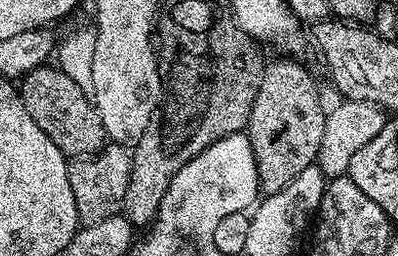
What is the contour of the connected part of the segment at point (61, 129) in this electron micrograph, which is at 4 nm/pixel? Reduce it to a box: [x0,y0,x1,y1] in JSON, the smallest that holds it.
[19,67,107,159]

